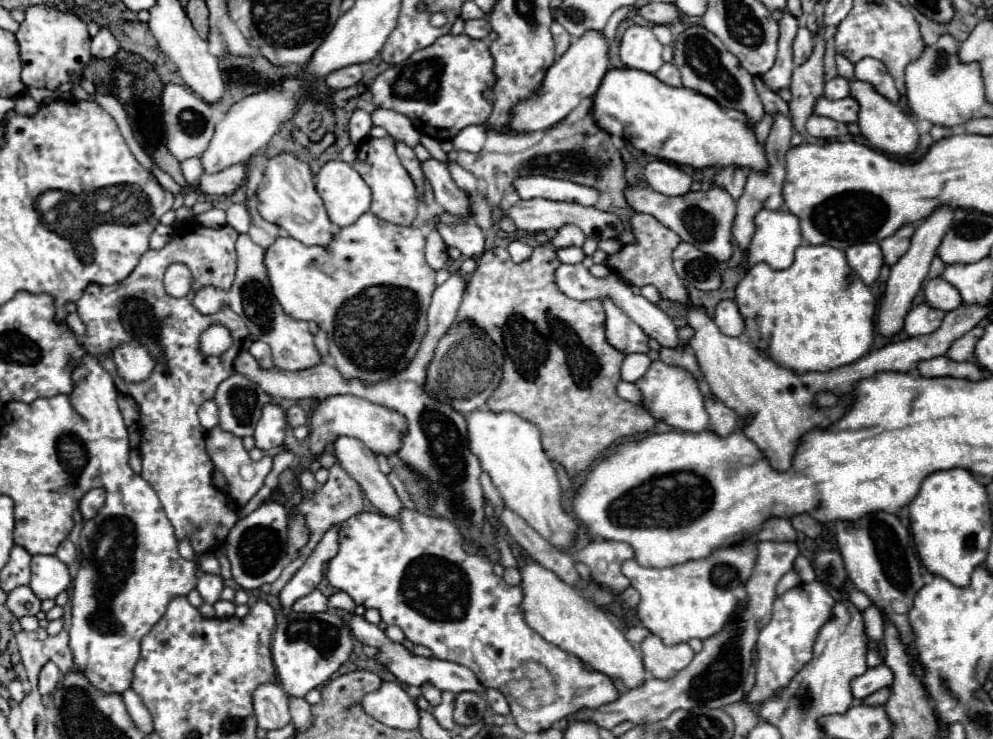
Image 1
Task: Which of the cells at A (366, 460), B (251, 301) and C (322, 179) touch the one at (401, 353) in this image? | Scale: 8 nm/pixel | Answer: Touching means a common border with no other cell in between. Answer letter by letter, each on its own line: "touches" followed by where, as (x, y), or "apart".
A: apart
B: touches (274, 294)
C: touches (355, 221)

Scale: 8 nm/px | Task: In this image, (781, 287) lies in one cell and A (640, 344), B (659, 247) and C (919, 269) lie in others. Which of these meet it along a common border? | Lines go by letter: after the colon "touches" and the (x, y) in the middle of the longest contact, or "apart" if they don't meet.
A: apart
B: apart
C: touches (876, 314)

